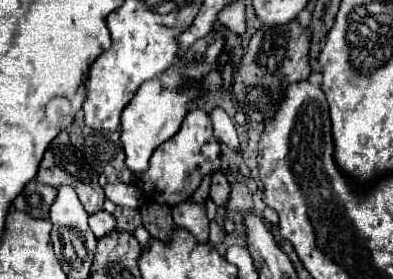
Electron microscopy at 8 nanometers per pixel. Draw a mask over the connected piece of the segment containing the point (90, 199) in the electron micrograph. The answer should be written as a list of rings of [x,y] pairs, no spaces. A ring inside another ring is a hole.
[[[61,131],[61,133],[51,141],[51,145],[47,147],[45,157],[43,157],[41,165],[39,165],[39,173],[37,173],[37,181],[45,183],[45,185],[51,185],[51,187],[55,187],[55,189],[61,187],[61,185],[73,187],[73,189],[77,191],[77,195],[79,195],[79,199],[81,199],[81,203],[83,203],[83,207],[85,207],[85,211],[87,211],[89,215],[101,211],[101,209],[103,209],[103,201],[105,201],[105,193],[103,193],[103,187],[97,183],[97,177],[99,177],[97,171],[93,171],[93,169],[85,163],[83,155],[71,145],[71,141],[69,141],[69,137],[67,137],[67,131]]]

